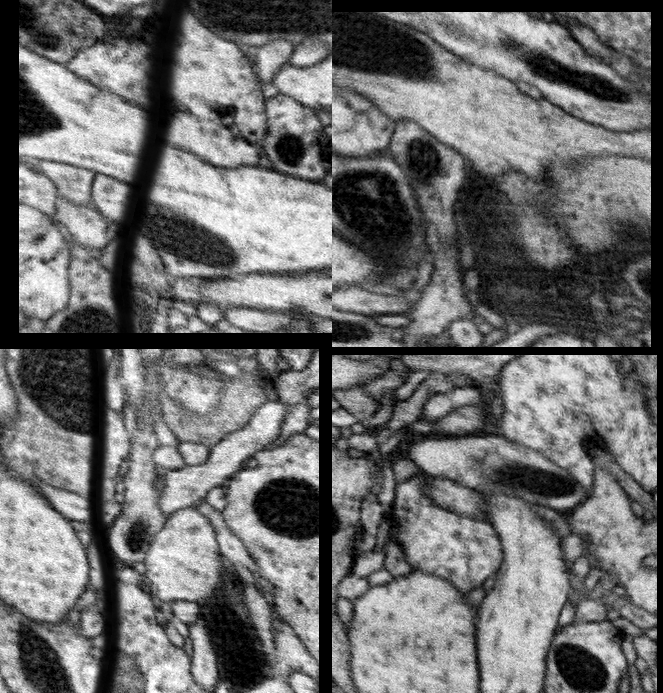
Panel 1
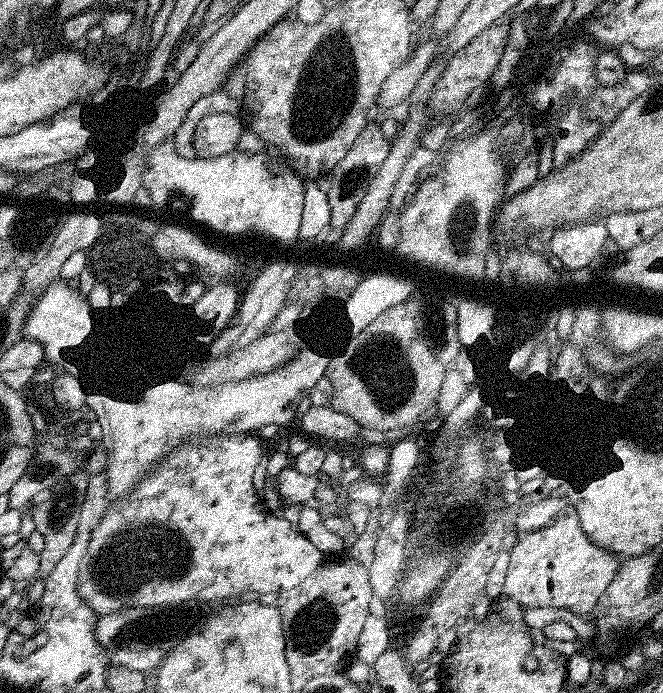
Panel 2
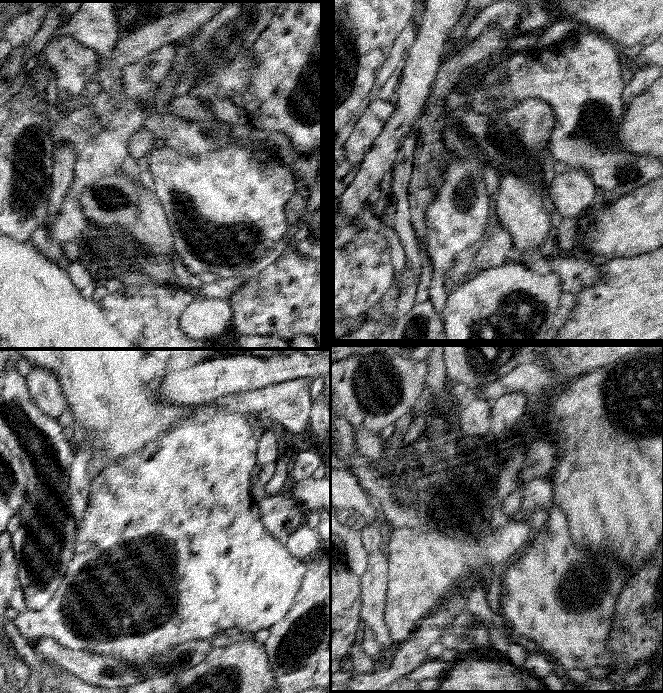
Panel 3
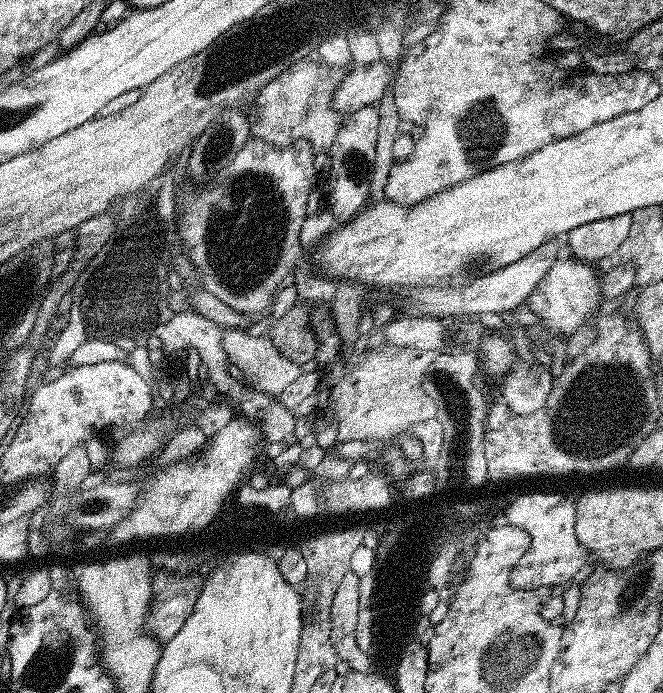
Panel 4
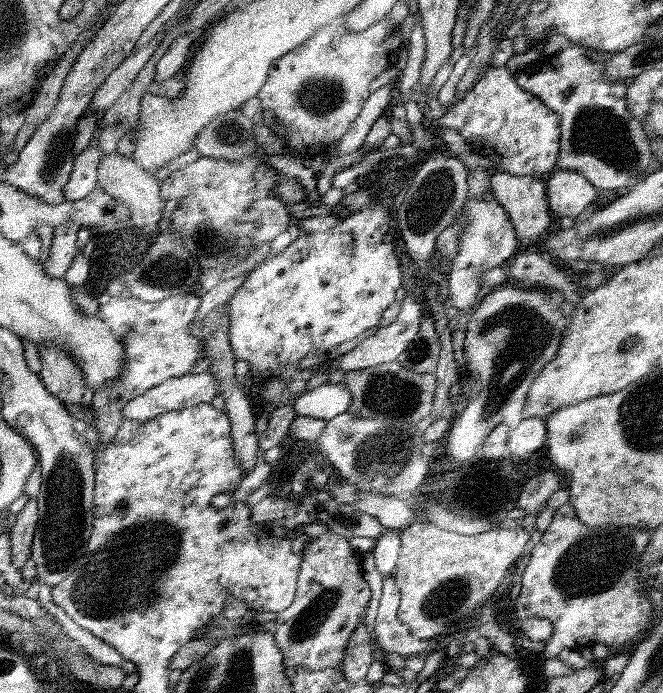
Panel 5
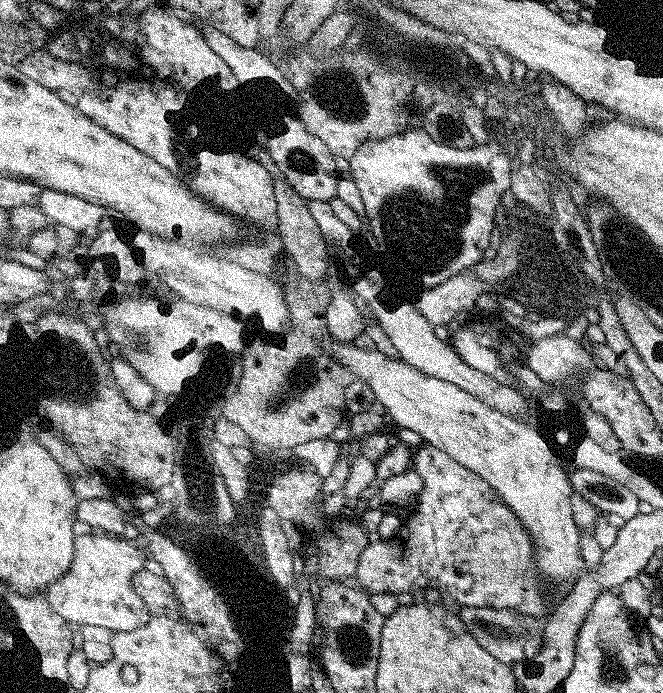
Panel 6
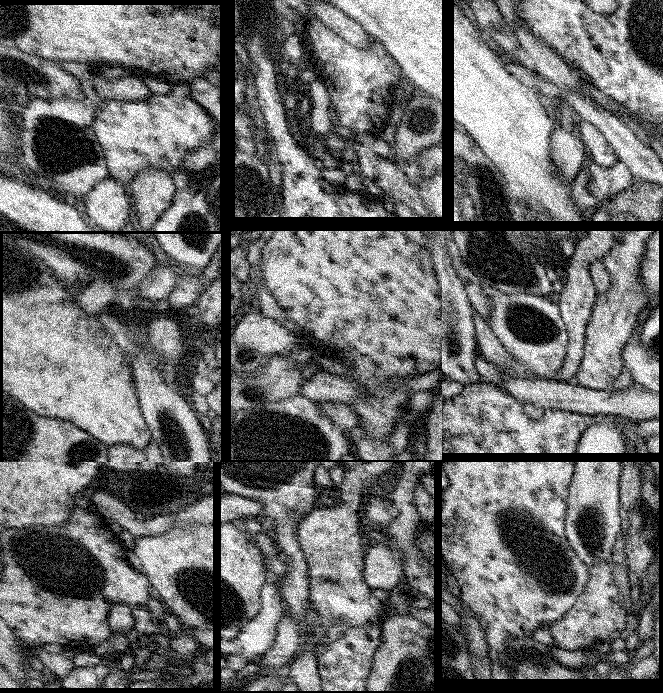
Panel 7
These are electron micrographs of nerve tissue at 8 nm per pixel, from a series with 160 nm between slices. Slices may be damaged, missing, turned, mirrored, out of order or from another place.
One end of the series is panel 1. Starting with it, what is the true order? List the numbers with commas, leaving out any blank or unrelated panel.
1, 4, 6, 2, 3, 5, 7

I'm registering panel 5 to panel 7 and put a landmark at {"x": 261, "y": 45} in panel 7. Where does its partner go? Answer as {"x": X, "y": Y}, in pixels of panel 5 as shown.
{"x": 427, "y": 57}

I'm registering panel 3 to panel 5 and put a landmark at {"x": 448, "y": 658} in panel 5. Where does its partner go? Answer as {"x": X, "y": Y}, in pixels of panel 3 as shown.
{"x": 436, "y": 663}

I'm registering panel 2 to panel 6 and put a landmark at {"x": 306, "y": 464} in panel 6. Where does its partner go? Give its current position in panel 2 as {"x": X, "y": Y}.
{"x": 364, "y": 452}

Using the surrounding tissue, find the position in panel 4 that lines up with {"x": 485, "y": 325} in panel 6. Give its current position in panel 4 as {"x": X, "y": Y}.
{"x": 183, "y": 351}

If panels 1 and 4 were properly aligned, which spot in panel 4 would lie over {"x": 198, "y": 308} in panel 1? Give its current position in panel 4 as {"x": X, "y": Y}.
{"x": 444, "y": 330}

